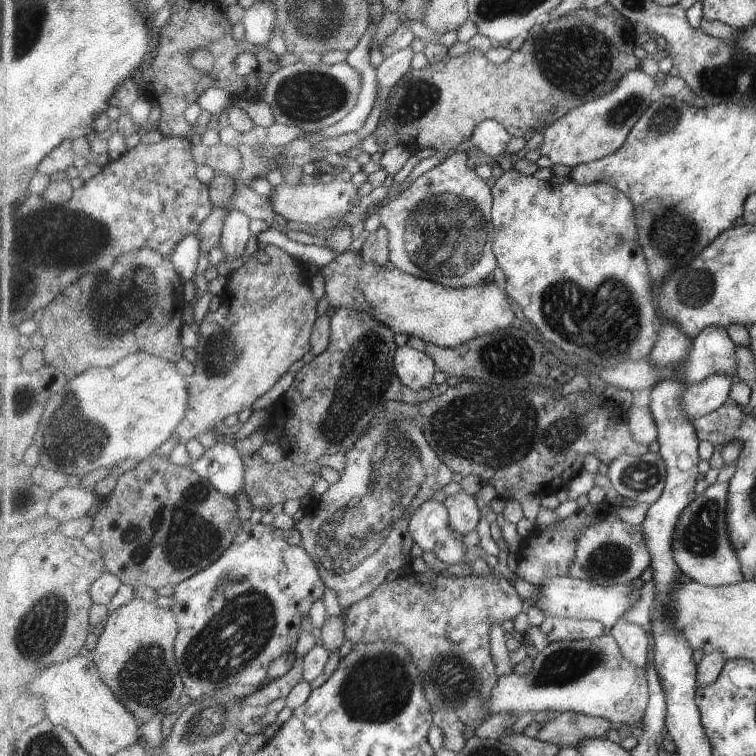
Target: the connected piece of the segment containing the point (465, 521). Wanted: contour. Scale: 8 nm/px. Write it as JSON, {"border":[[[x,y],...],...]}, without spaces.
{"border":[[[460,491],[447,497],[444,503],[449,506],[452,526],[460,534],[470,534],[472,530],[475,531],[480,526],[482,509],[480,510],[478,506],[476,495]]]}

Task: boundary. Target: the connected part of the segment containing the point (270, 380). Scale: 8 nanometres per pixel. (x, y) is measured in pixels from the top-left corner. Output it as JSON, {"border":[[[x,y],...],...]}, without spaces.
{"border":[[[275,245],[266,247],[270,260],[266,264],[256,257],[230,274],[227,290],[222,295],[222,305],[215,312],[209,311],[201,322],[198,333],[196,371],[189,378],[189,409],[184,422],[177,428],[177,438],[185,445],[214,431],[230,415],[238,415],[252,408],[257,398],[270,392],[276,382],[292,368],[294,362],[311,352],[311,338],[318,322],[318,300],[314,298],[310,283],[309,267],[298,258]]]}

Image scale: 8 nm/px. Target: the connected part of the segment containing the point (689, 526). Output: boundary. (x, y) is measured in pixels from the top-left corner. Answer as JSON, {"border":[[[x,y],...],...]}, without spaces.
{"border":[[[731,481],[710,485],[686,507],[674,535],[675,557],[684,574],[711,587],[738,584],[745,580],[743,564],[734,550],[729,531],[730,489]]]}

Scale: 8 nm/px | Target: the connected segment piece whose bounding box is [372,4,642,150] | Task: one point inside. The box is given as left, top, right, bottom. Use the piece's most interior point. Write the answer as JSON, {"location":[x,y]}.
{"location":[583,56]}

